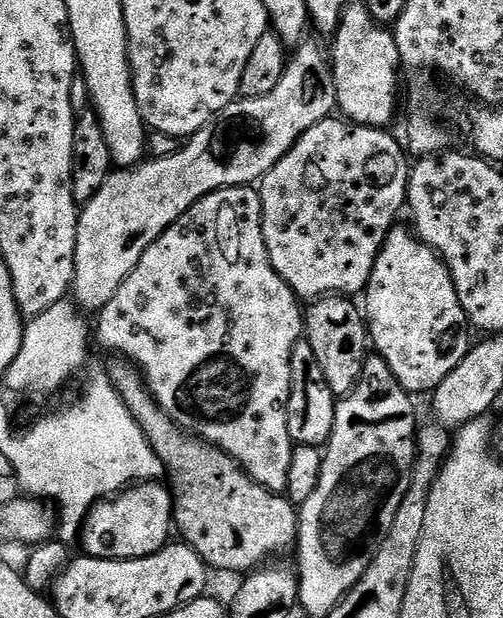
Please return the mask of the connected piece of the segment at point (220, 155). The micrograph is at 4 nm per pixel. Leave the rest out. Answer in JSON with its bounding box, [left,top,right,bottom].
[71,39,337,315]

